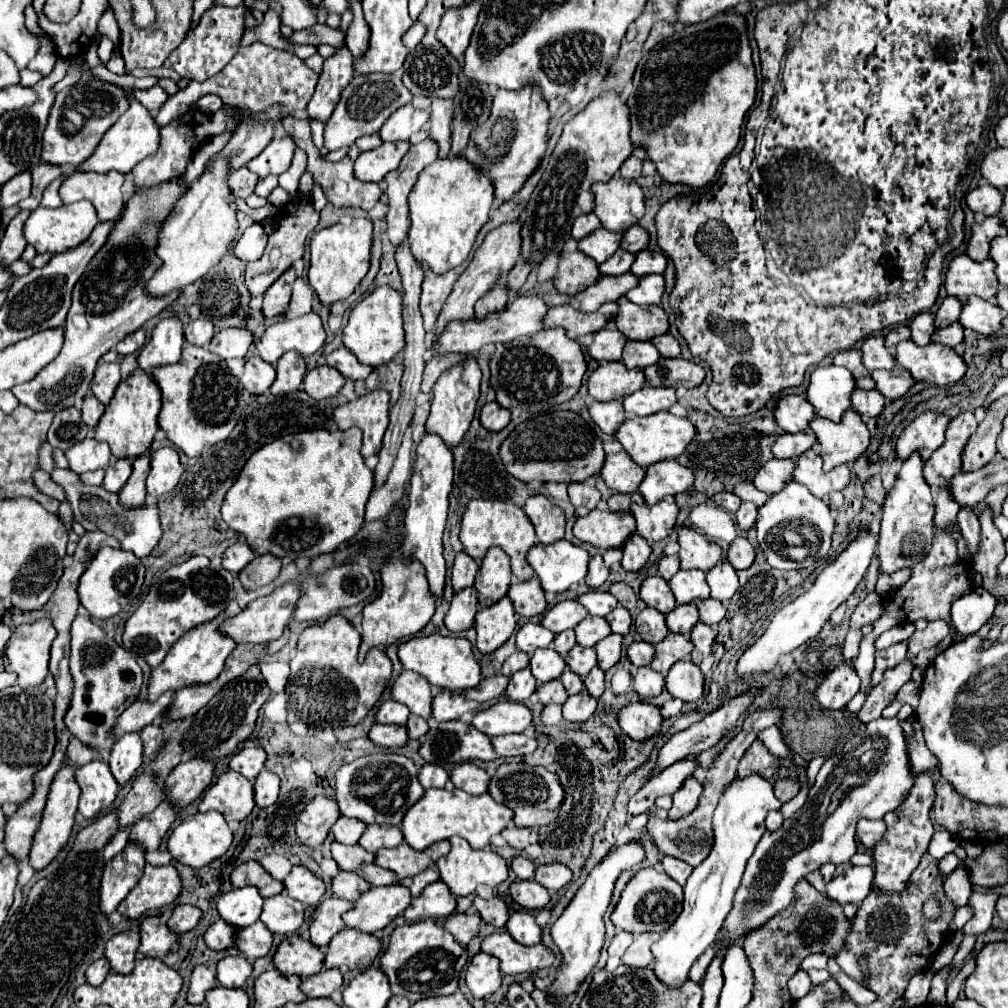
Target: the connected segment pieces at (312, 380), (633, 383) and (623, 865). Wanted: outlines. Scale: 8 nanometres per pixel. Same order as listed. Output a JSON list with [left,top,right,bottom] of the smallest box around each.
[[305,365,345,399],[589,361,645,401],[551,839,645,1005]]

